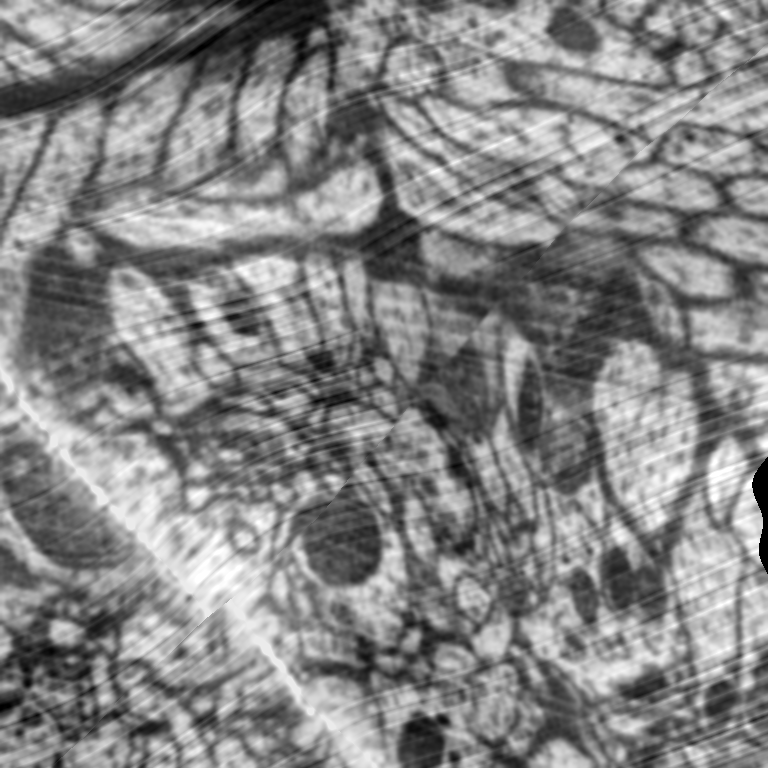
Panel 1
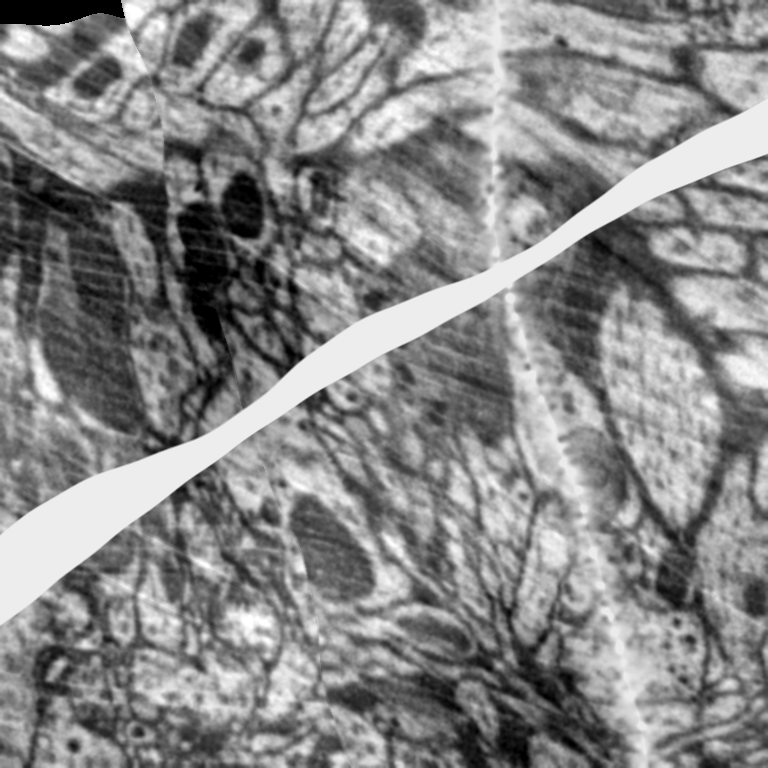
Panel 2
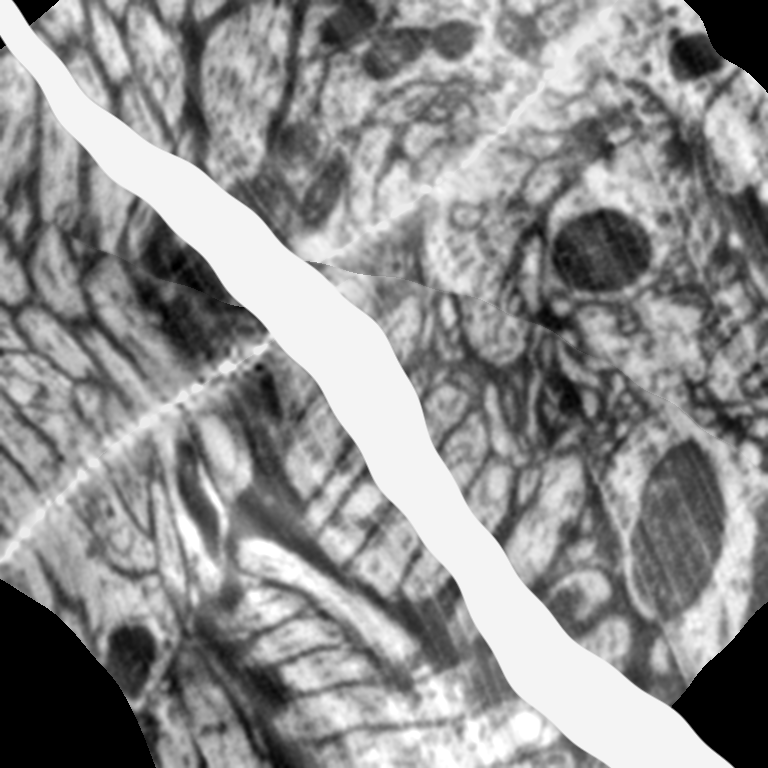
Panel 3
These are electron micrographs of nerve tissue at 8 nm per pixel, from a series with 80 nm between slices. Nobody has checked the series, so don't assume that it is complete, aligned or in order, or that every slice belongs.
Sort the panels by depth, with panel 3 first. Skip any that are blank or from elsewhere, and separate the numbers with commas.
3, 1, 2

